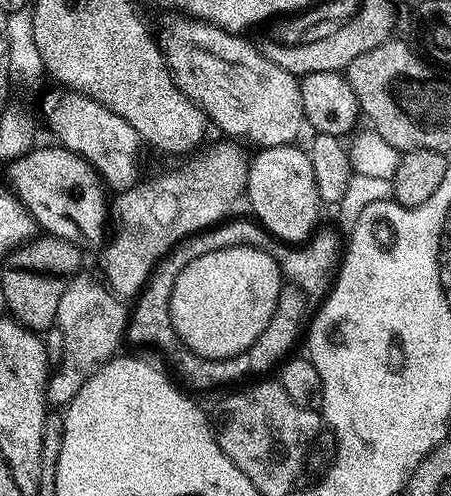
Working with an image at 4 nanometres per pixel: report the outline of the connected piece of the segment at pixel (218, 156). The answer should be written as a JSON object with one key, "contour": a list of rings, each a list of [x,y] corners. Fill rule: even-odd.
{"contour":[[[222,141],[219,147],[208,152],[200,159],[194,160],[187,167],[179,169],[176,175],[166,175],[158,179],[154,184],[139,181],[127,191],[119,191],[112,199],[112,215],[118,218],[118,232],[111,234],[105,240],[102,251],[102,275],[105,286],[109,287],[119,297],[137,296],[148,277],[154,272],[156,264],[177,243],[183,239],[197,235],[208,227],[213,227],[225,220],[231,214],[230,206],[237,199],[241,200],[246,193],[246,178],[250,168],[247,156],[242,156],[237,151],[235,144],[230,141]]]}

